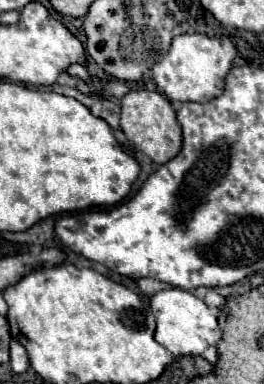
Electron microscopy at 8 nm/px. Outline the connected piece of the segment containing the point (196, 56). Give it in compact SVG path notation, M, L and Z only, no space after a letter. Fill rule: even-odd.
M202 33L178 35L172 39L170 51L158 63L152 65L152 79L156 81L158 87L162 87L162 91L170 101L206 103L222 95L222 89L226 85L226 75L236 55L238 47L228 35L222 37L208 37Z

